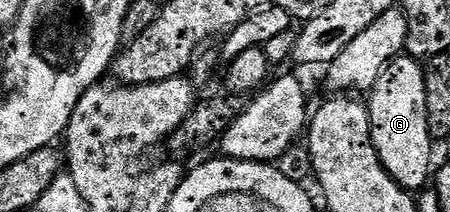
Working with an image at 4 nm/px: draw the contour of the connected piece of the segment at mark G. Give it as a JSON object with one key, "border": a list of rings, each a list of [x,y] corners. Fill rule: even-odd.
{"border":[[[401,55],[392,60],[388,68],[383,69],[376,85],[370,91],[372,101],[367,102],[368,114],[372,117],[372,142],[376,145],[376,154],[380,162],[386,167],[389,175],[396,180],[403,189],[420,191],[429,184],[434,173],[432,165],[432,144],[434,138],[428,126],[428,108],[426,107],[426,83],[421,62],[415,57]]]}

